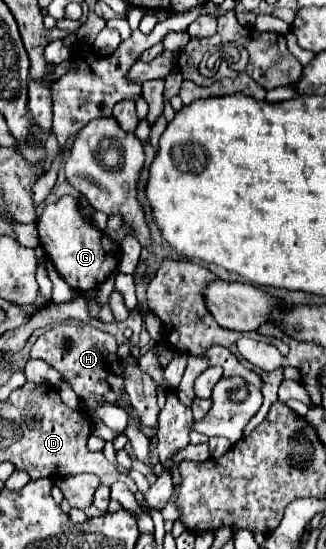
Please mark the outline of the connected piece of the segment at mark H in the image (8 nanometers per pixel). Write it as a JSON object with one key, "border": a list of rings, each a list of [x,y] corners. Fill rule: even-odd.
{"border":[[[62,324],[62,326],[54,326],[46,334],[42,334],[36,340],[36,344],[32,346],[30,356],[42,358],[50,366],[54,366],[54,370],[58,370],[62,374],[62,378],[72,386],[72,390],[76,392],[78,398],[82,398],[82,400],[102,398],[104,402],[120,406],[122,410],[126,410],[130,416],[128,416],[128,428],[124,434],[128,436],[134,454],[146,462],[150,440],[148,440],[148,436],[142,434],[138,420],[132,416],[132,406],[128,402],[128,394],[124,392],[124,364],[118,358],[116,350],[118,350],[118,342],[108,332],[102,332],[90,324],[82,324],[82,326]],[[108,374],[114,374],[116,380],[106,380]]]}

